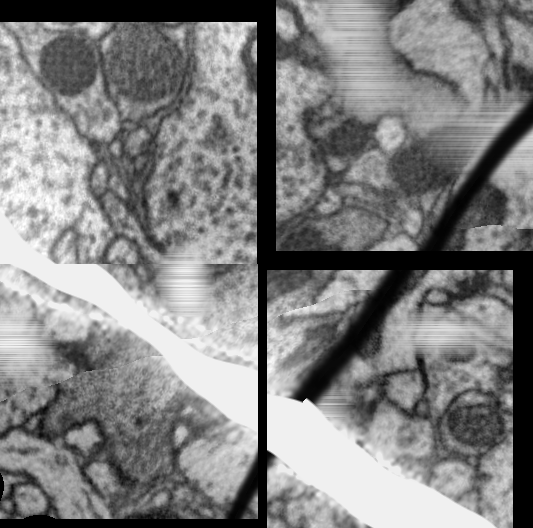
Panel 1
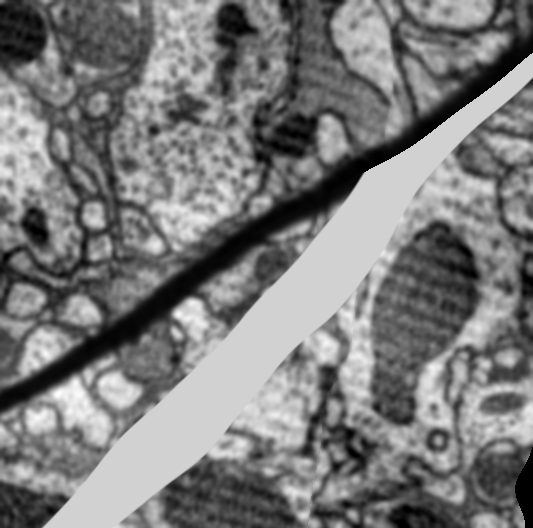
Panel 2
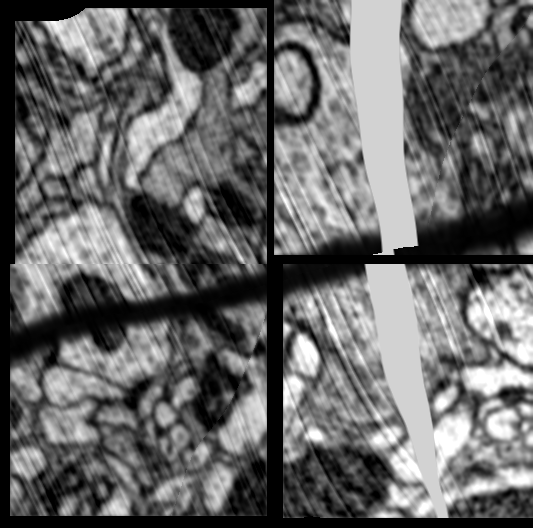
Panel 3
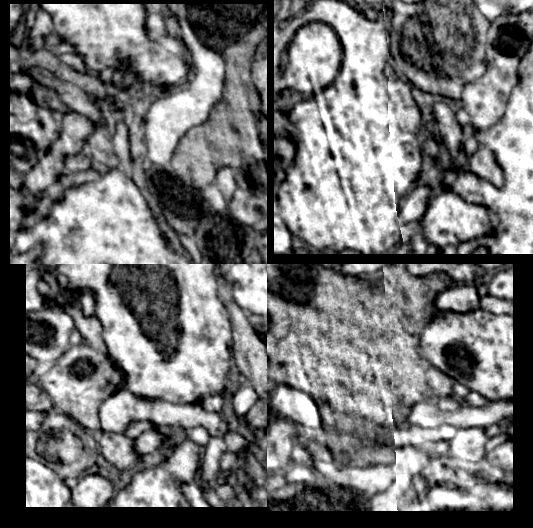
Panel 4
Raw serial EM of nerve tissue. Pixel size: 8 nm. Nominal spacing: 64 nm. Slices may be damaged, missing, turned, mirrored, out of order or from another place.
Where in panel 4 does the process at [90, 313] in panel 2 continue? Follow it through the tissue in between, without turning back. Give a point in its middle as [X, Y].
[462, 299]

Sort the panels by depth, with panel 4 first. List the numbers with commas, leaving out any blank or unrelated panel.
4, 3, 1, 2

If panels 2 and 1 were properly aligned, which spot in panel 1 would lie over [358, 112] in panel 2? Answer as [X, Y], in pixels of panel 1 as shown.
[425, 101]

